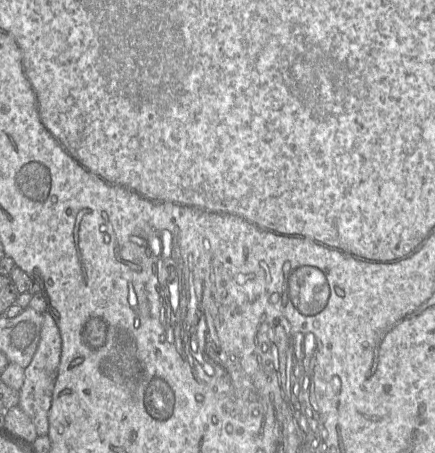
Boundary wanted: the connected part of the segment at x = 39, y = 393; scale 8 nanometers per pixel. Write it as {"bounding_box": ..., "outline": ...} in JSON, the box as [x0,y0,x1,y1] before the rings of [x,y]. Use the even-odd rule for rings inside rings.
{"bounding_box":[18,313,62,435],"outline":[[[49,313],[43,314],[43,325],[36,352],[30,364],[24,368],[24,382],[19,390],[18,406],[32,420],[39,435],[48,435],[49,410],[52,402],[54,386],[57,380],[62,352],[62,339],[59,328]]]}

